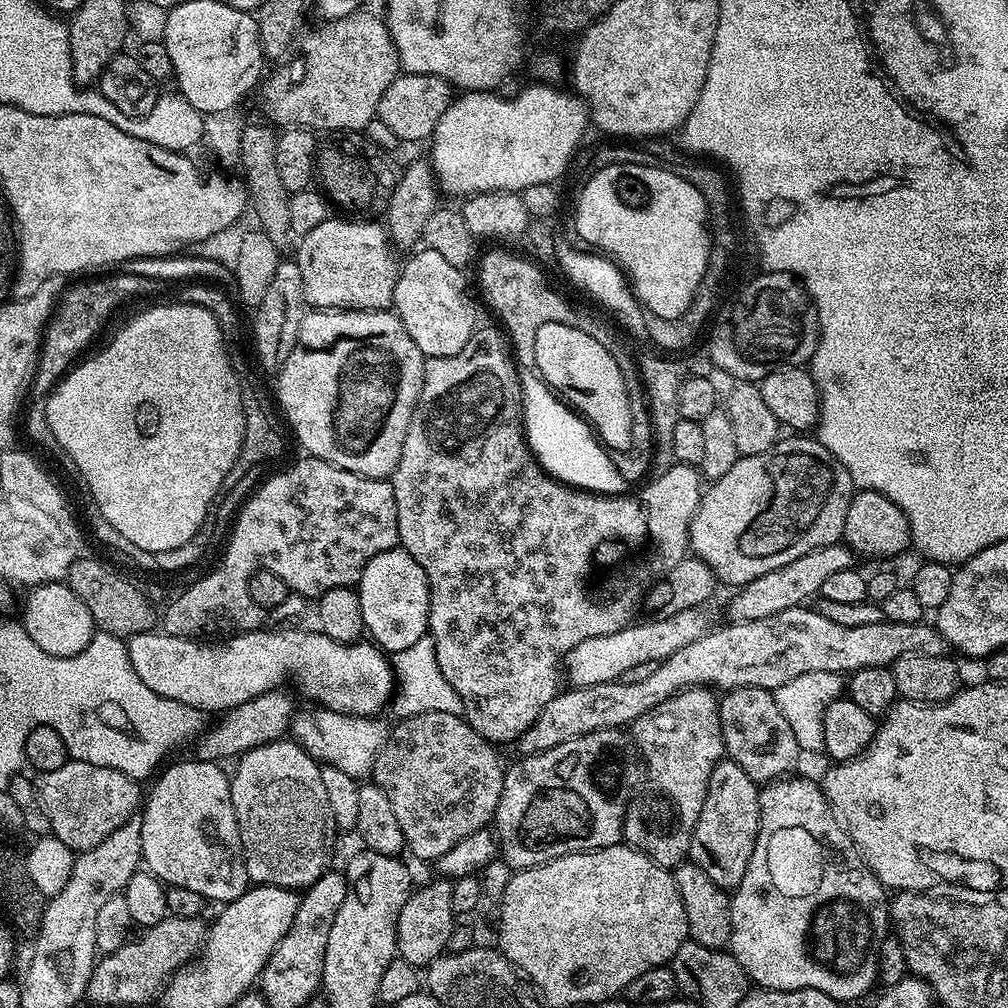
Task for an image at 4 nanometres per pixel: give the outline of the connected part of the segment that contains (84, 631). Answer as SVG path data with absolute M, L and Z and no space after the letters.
M67 583L38 584L24 600L24 617L22 623L26 634L46 650L51 656L73 656L82 650L92 640L94 625L90 610L86 610L86 602L70 590Z

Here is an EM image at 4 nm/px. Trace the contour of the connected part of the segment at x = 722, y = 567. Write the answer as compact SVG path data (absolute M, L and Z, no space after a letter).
M788 434L785 440L784 437L777 439L775 446L762 454L741 456L738 462L734 462L734 466L730 466L727 474L722 474L722 478L711 481L703 489L700 504L696 508L692 525L688 531L691 555L706 562L706 566L710 566L710 570L721 585L743 586L749 584L754 582L754 578L762 578L762 574L770 574L770 570L778 570L778 566L786 566L786 562L794 562L794 558L802 558L802 554L810 554L810 550L841 543L846 526L846 510L850 510L853 495L854 485L846 466L842 466L842 462L838 462L838 458L834 458L834 454L830 454L830 450L826 450L826 446L822 446L819 440L808 434Z

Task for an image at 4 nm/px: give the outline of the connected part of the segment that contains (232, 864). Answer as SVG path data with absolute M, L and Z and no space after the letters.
M189 758L189 760L180 760L177 764L170 764L155 777L156 785L149 792L147 789L146 799L142 804L140 821L142 822L143 867L165 885L186 886L186 890L194 890L194 894L202 894L205 901L237 900L243 892L248 891L250 881L232 805L229 773L227 771L224 773L220 769L223 767L215 760Z

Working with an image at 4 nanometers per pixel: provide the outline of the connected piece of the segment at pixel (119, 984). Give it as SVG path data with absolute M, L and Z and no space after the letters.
M169 914L158 924L145 929L140 938L128 940L115 952L103 955L87 984L87 1001L100 1006L134 1006L152 997L155 999L173 973L200 952L208 929L204 922L201 917L182 918Z

